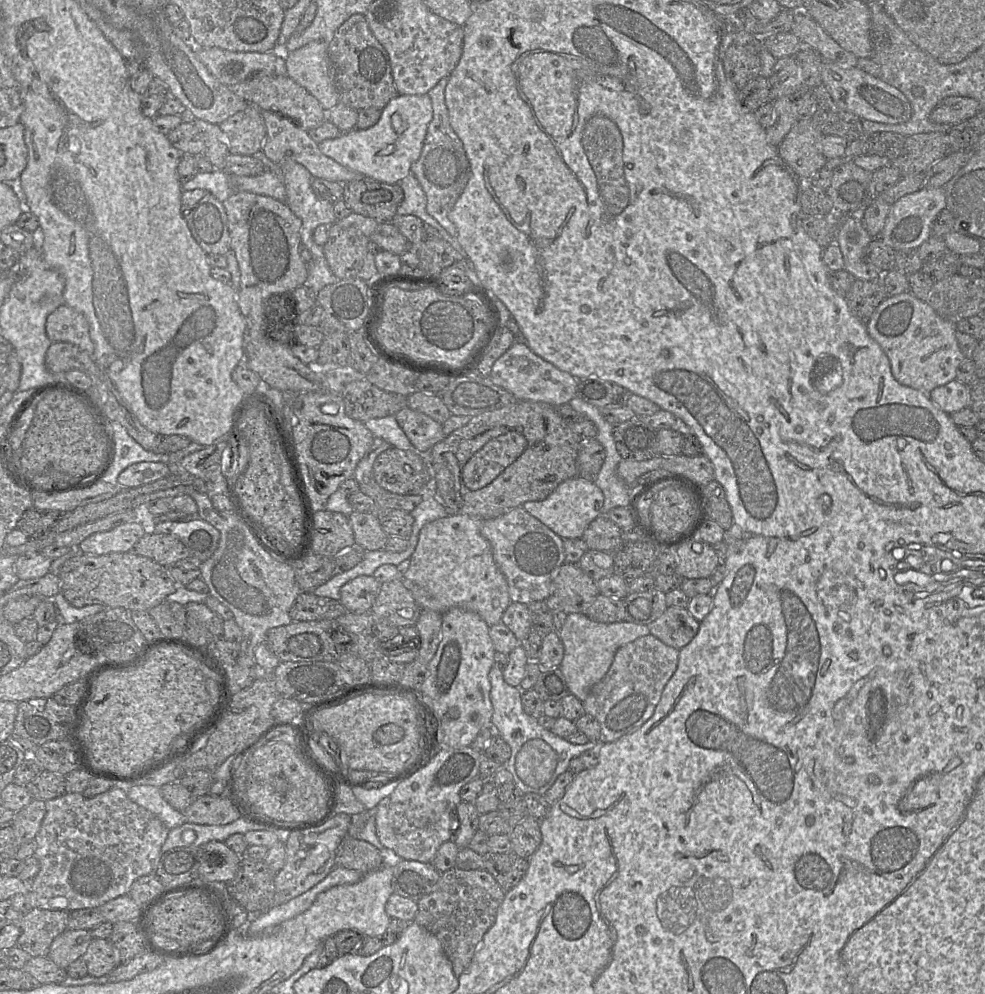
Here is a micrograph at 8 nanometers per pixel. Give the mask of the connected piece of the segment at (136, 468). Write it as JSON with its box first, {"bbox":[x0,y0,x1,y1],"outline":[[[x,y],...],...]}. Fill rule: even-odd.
{"bbox":[116,462,171,488],"outline":[[[138,462],[129,465],[116,479],[122,488],[135,488],[171,475],[171,469],[164,462]]]}

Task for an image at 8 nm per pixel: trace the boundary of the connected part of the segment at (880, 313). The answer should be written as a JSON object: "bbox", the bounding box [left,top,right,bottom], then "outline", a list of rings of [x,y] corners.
{"bbox":[866,291,964,393],"outline":[[[910,291],[887,296],[876,308],[866,328],[887,355],[896,381],[917,391],[929,393],[956,379],[964,355],[957,342],[957,323],[942,318]]]}

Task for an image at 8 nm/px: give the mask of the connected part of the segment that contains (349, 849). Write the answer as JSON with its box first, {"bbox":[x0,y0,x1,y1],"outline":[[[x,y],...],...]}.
{"bbox":[335,835,383,874],"outline":[[[347,835],[340,843],[335,856],[336,867],[356,870],[362,874],[378,869],[383,863],[383,856],[377,847]]]}

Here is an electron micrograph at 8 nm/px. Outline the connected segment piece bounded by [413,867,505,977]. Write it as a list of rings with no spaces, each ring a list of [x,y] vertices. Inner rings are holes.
[[[457,867],[441,873],[435,887],[418,904],[413,922],[425,928],[440,941],[459,977],[470,966],[476,949],[493,925],[505,892],[487,870],[462,870]]]

